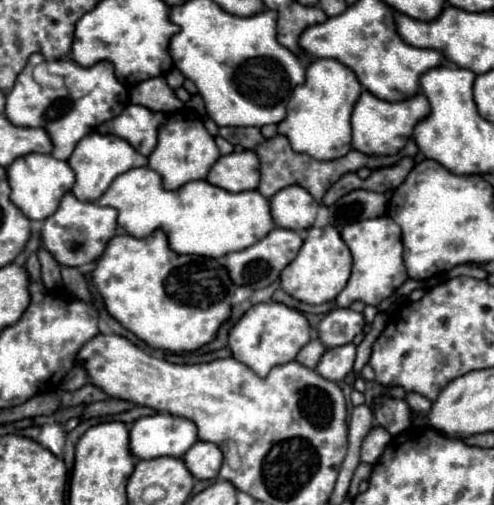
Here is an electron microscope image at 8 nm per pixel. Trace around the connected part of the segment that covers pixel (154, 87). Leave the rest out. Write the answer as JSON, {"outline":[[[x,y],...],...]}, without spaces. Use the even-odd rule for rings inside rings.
{"outline":[[[154,77],[154,79],[138,83],[130,91],[130,101],[136,105],[144,105],[152,111],[162,111],[162,113],[180,111],[184,107],[184,103],[168,87],[164,77]]]}

